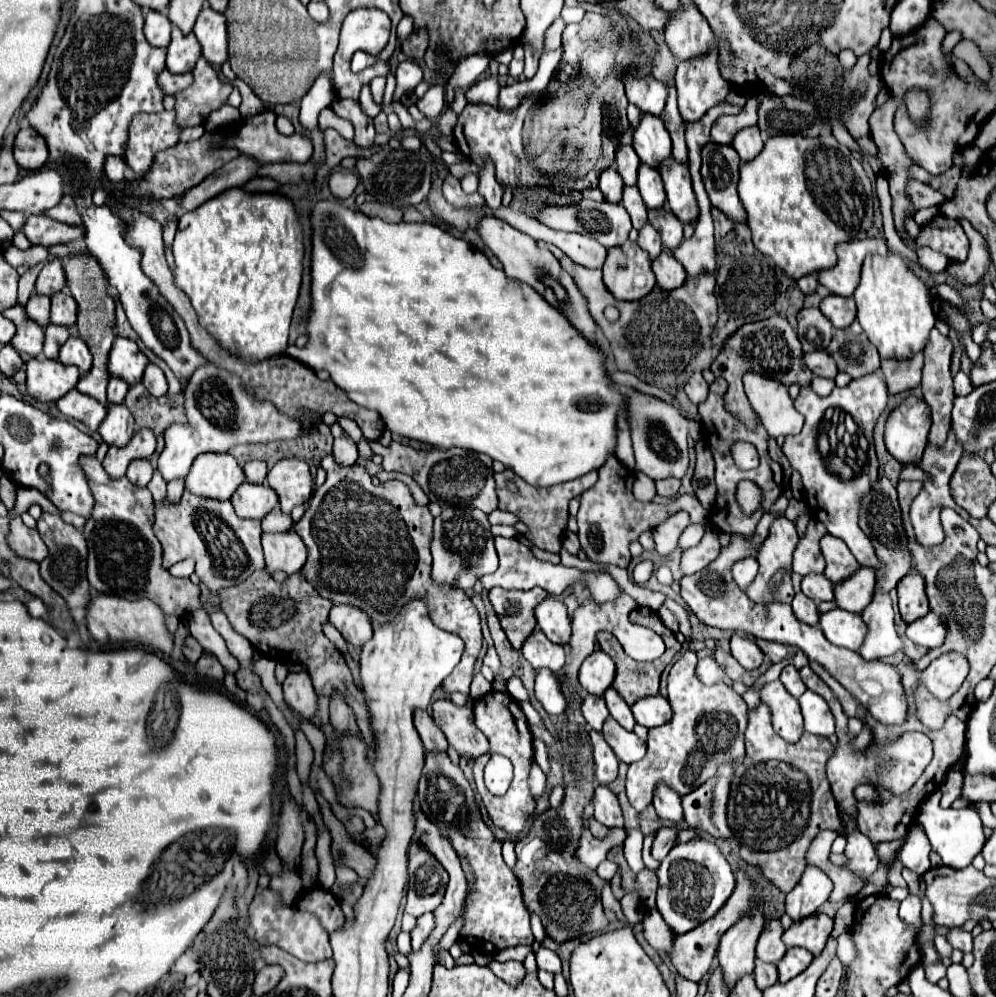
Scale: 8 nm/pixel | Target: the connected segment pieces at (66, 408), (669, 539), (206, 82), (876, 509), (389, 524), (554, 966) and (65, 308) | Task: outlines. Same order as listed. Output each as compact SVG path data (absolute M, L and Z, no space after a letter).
M71 390L71 392L67 392L63 398L59 398L59 400L57 400L57 408L59 408L59 412L61 412L63 416L83 422L91 432L97 432L99 424L101 424L103 418L107 416L107 410L105 410L103 404L95 402L95 400L89 398L89 396L79 394L77 390Z
M678 512L655 528L655 550L659 554L669 555L678 546L678 539L685 528L690 524L689 515L686 512Z
M205 58L197 60L191 74L193 84L181 92L175 92L175 114L179 128L201 126L213 110L219 110L227 102L227 96L233 90L233 84L221 82L217 70Z
M881 476L875 486L875 492L869 492L863 496L861 512L859 512L859 526L871 538L871 542L879 554L879 560L885 562L885 566L887 566L887 576L883 580L883 590L887 590L887 592L891 588L895 588L897 582L911 570L911 552L907 548L907 534L905 534L903 520L901 520L897 492L893 486L891 488L889 486L891 486L891 482L885 476Z
M325 456L321 460L321 466L327 472L327 480L323 486L317 488L309 508L305 510L303 518L297 522L297 534L307 546L307 562L301 570L305 580L327 600L335 604L351 604L361 608L369 620L375 626L389 624L401 608L411 600L423 600L427 604L427 610L431 614L431 620L435 626L455 632L465 640L465 652L457 668L449 678L443 680L443 690L447 694L451 692L463 692L469 694L469 686L475 674L475 660L483 646L481 636L481 624L479 624L479 612L469 600L469 596L463 590L457 590L455 586L441 586L431 578L431 534L433 534L433 516L427 506L417 506L409 488L399 482L391 480L383 486L373 486L371 476L363 466L335 466L331 456Z
M541 946L535 956L537 956L537 966L539 968L549 970L553 974L559 974L561 972L561 960L555 956L555 952L551 952L551 950L547 950L547 948Z
M67 290L51 296L51 322L57 326L71 326L77 320L77 304Z

